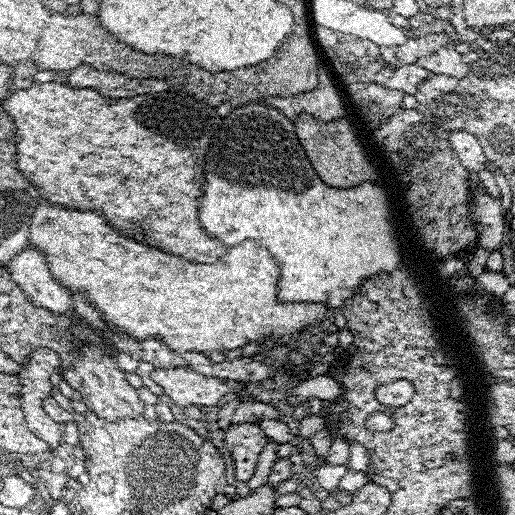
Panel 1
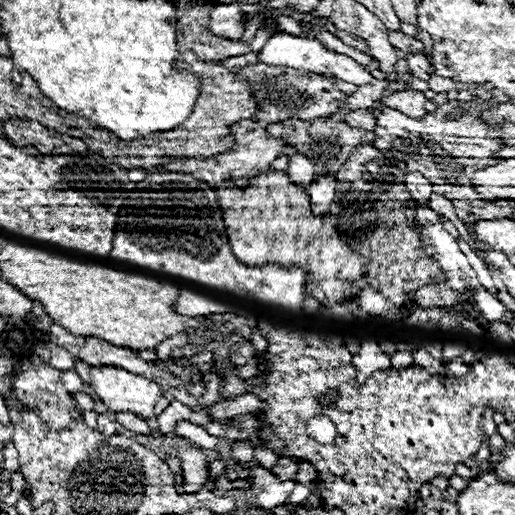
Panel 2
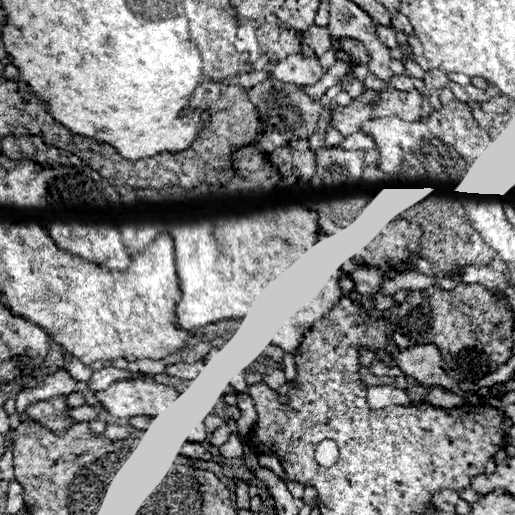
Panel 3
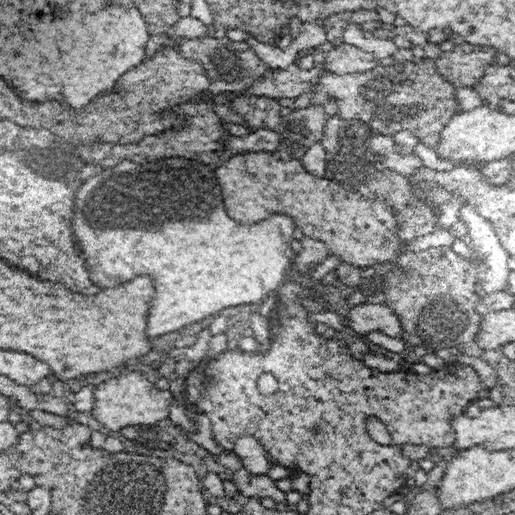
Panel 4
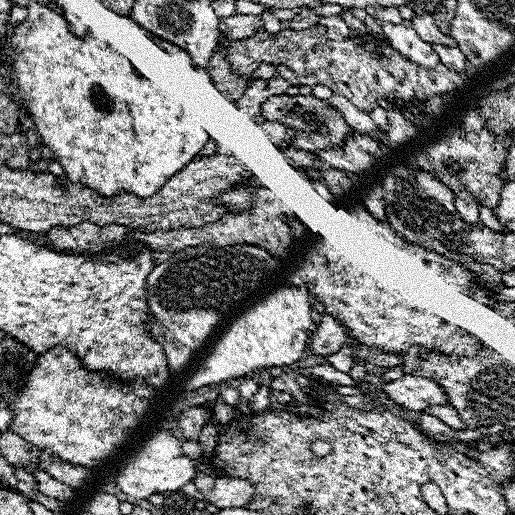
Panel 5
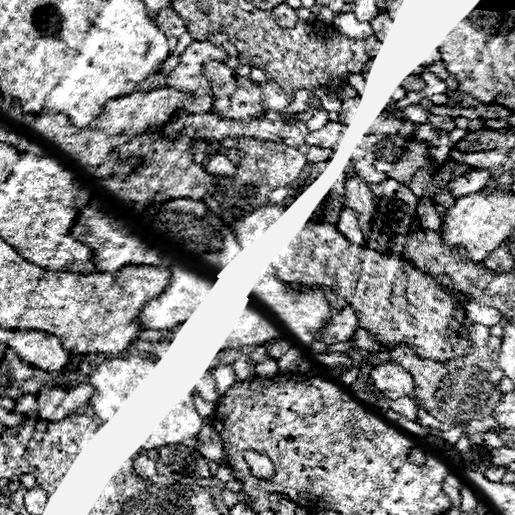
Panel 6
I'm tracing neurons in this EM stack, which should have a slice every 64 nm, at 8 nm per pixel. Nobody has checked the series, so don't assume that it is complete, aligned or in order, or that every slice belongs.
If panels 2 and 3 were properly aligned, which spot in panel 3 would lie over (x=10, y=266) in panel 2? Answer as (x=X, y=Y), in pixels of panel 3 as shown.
(x=15, y=281)

